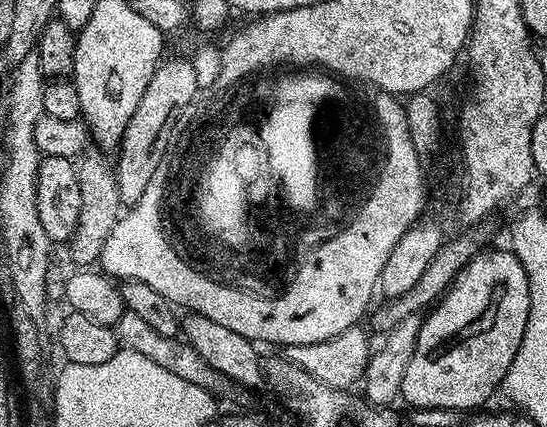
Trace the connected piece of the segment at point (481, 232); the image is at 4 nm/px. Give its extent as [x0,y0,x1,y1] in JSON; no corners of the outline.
[367,226,488,335]

